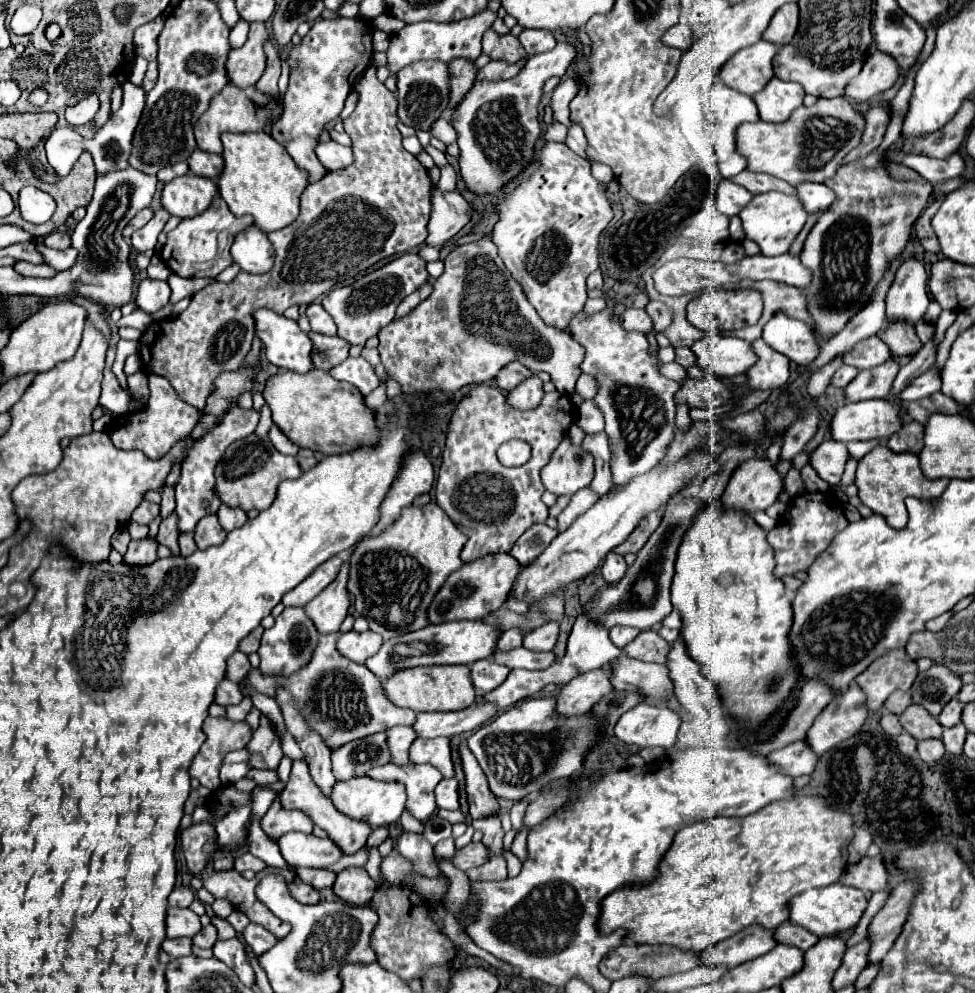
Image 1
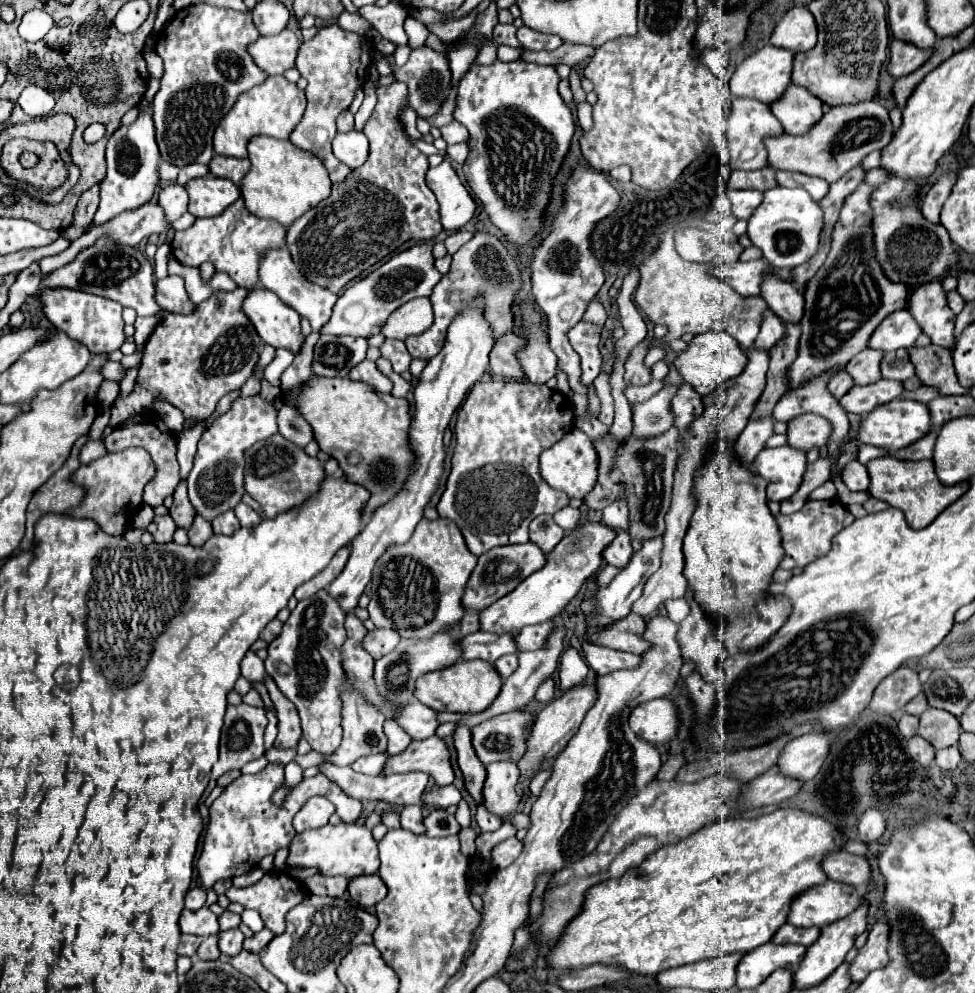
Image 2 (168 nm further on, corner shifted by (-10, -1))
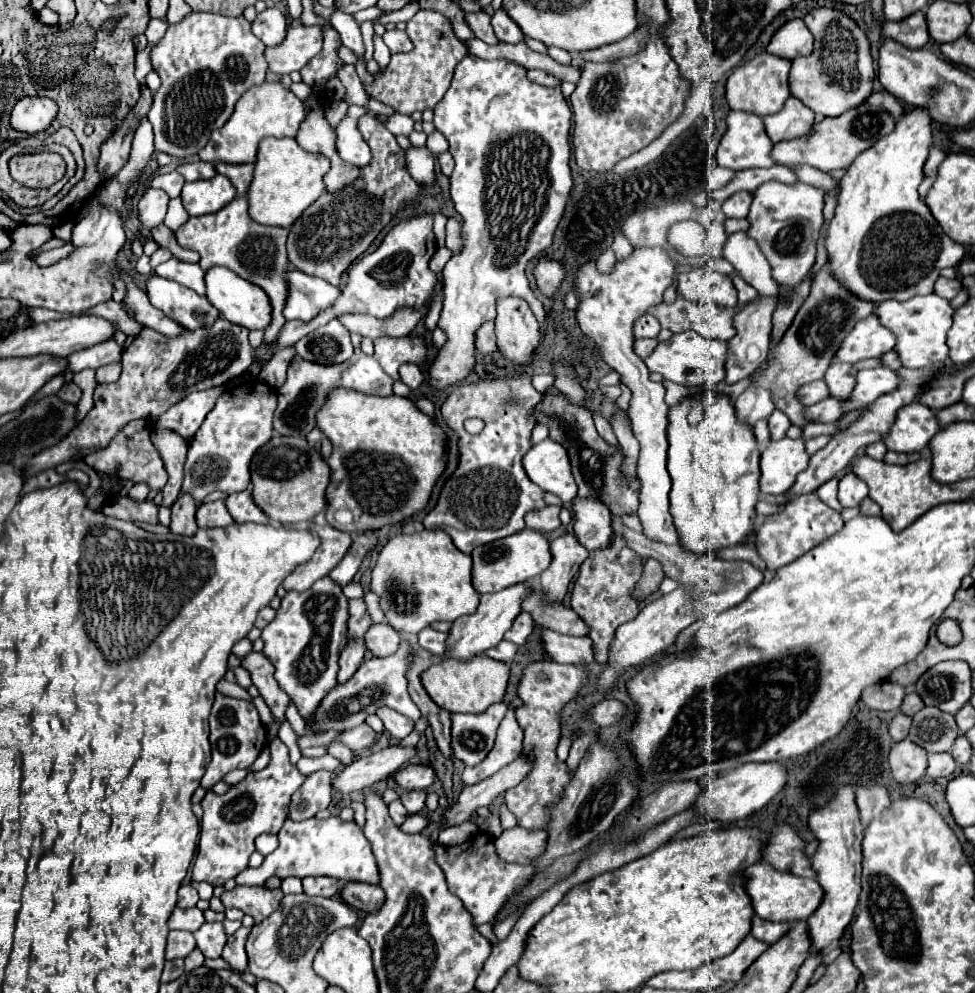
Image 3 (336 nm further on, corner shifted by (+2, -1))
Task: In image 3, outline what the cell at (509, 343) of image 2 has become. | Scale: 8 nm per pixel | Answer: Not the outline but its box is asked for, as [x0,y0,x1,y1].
[474,321,496,355]

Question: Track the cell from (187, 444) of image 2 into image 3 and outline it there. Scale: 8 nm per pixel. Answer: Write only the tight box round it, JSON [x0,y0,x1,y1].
[154,387,224,439]

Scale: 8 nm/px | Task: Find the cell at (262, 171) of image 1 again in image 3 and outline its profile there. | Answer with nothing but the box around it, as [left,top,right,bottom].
[248,137,330,227]

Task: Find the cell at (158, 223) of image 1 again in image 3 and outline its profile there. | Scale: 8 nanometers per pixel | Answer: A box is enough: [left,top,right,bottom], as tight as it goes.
[152,171,184,197]

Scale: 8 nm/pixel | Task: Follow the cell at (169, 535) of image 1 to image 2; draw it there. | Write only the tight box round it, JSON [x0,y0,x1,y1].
[170,481,196,529]

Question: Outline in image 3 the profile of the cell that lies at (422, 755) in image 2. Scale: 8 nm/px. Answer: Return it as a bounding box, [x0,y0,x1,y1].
[332,747,414,793]

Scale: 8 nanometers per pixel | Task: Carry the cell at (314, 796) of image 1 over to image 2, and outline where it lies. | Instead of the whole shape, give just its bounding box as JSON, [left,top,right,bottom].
[196,765,362,887]

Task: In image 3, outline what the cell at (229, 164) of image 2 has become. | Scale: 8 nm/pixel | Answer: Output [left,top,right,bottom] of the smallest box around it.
[216,163,254,197]

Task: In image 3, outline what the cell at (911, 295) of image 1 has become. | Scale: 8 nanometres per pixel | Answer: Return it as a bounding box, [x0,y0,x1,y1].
[834,315,894,363]

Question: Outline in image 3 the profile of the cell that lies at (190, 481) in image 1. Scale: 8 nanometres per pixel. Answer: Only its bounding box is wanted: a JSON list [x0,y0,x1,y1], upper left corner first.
[182,379,276,503]

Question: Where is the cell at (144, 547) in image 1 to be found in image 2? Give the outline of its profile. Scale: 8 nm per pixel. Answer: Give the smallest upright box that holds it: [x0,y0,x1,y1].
[148,515,176,543]

